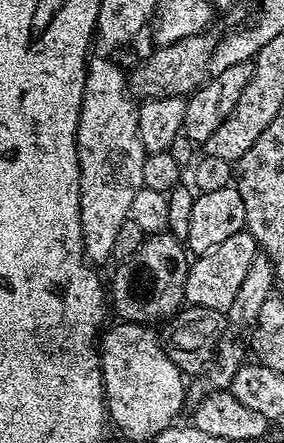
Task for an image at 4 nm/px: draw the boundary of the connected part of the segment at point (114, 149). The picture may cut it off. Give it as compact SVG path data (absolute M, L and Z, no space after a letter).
M89 56L76 150L80 160L80 218L84 252L92 263L112 257L119 228L132 212L134 195L145 188L143 163L146 152L139 135L137 108L137 102L128 91L125 70L120 70L108 57Z

